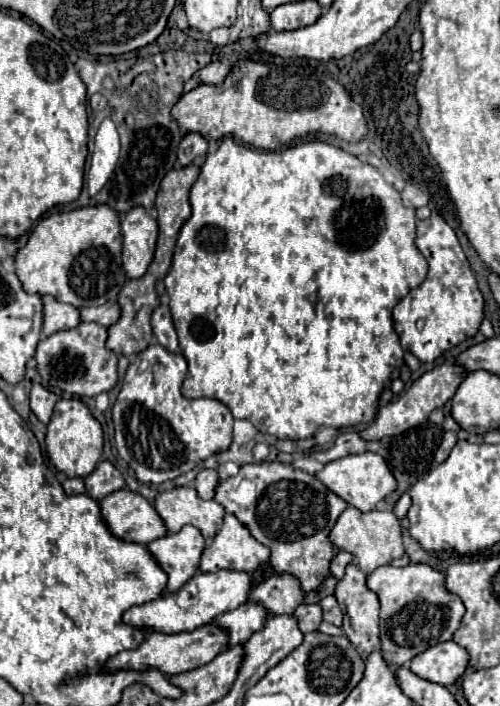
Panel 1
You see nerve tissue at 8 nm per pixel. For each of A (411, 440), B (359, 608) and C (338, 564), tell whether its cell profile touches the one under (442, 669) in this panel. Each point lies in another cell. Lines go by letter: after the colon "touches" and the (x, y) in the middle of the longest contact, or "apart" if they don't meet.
A: apart
B: apart
C: apart

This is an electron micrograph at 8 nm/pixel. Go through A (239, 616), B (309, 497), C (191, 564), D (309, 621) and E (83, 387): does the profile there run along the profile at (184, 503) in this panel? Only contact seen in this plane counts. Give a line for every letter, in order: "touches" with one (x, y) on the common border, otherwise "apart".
A: apart
B: touches (220, 504)
C: touches (192, 526)
D: apart
E: apart

